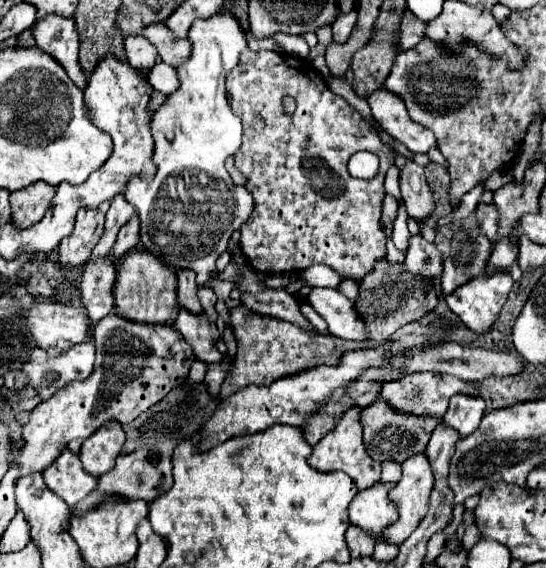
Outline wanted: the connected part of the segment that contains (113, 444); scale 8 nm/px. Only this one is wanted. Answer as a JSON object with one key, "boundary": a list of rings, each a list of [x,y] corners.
{"boundary":[[[109,421],[97,433],[93,433],[81,447],[81,463],[85,473],[93,477],[101,477],[109,469],[113,469],[117,455],[125,443],[125,431],[117,421]]]}

